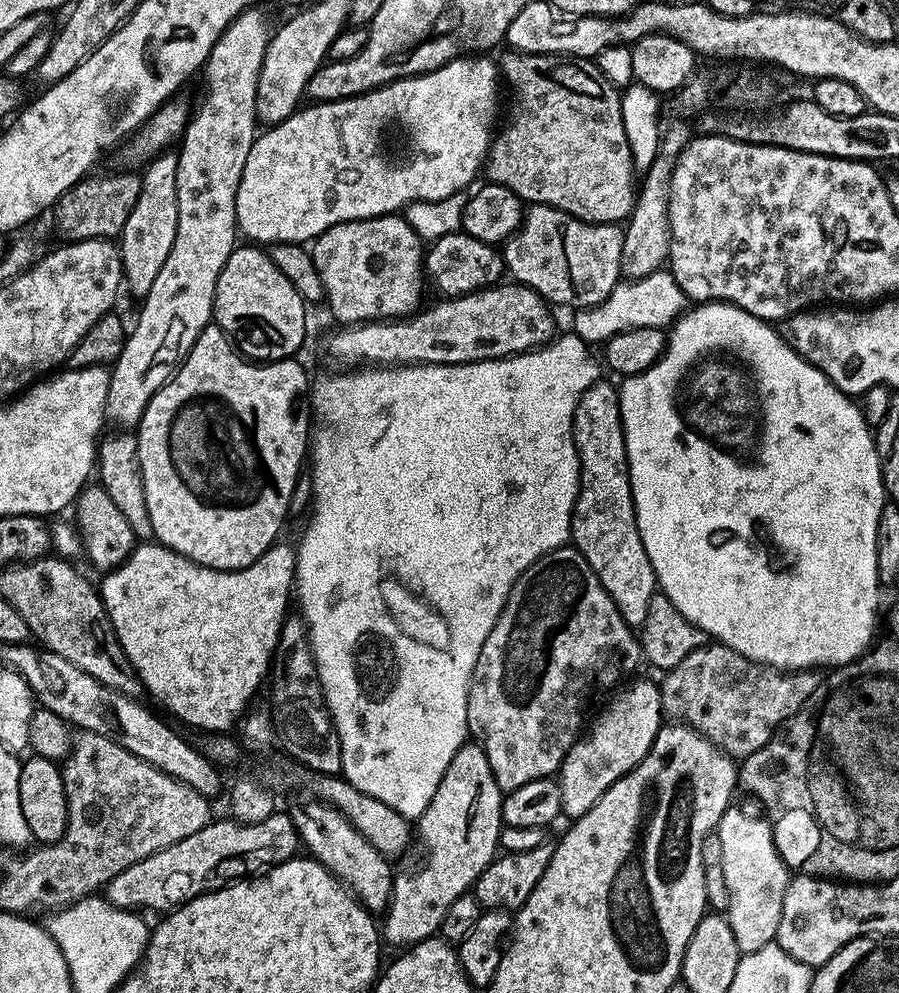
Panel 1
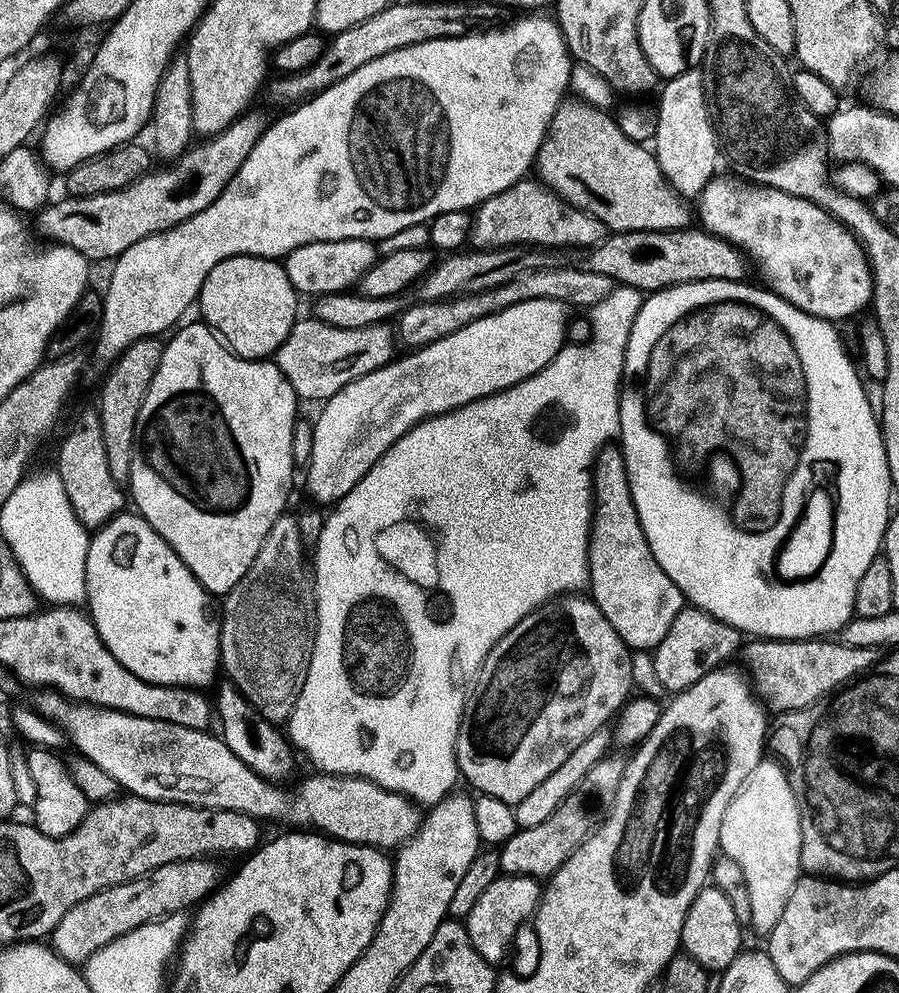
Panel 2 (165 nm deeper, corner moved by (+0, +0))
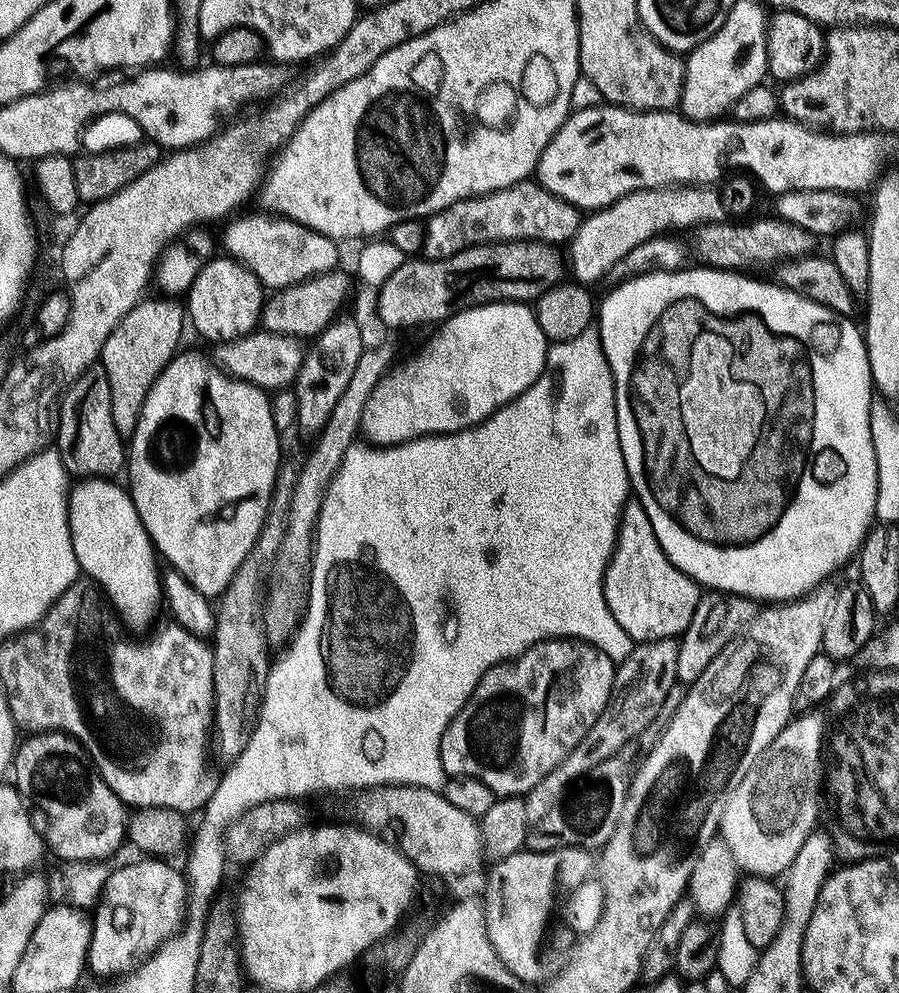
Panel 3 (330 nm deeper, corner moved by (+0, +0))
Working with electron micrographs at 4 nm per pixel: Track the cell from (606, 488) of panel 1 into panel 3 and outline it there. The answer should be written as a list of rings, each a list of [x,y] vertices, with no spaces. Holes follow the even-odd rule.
[[[628,499],[620,511],[616,544],[604,571],[604,597],[610,614],[614,614],[614,622],[630,634],[633,642],[678,638],[690,626],[701,595],[701,585],[680,572],[662,550],[640,501]]]

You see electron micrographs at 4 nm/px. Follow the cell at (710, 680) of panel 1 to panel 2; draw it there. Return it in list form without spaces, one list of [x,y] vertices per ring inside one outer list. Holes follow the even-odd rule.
[[[756,638],[748,643],[743,645],[742,657],[744,656],[744,664],[752,675],[751,687],[762,701],[763,707],[772,714],[805,708],[816,700],[824,699],[841,684],[847,684],[855,676],[869,671],[878,659],[877,649],[866,648],[863,644],[845,644],[836,638]]]

